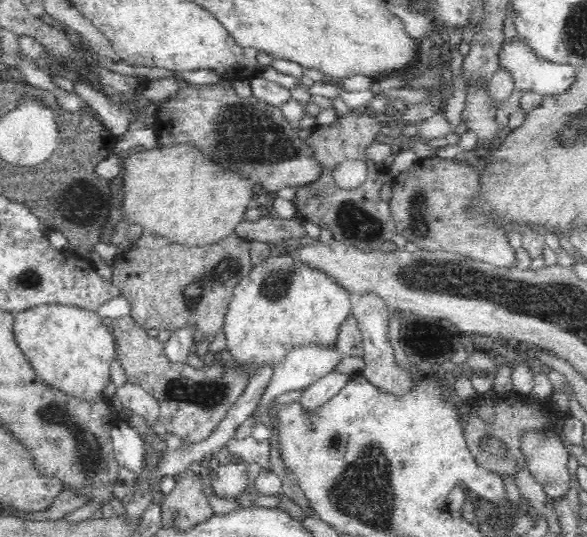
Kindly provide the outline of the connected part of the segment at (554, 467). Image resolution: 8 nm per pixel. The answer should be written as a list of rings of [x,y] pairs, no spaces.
[[[553,431],[546,433],[526,434],[523,437],[521,450],[525,454],[526,467],[534,477],[534,481],[539,483],[547,493],[548,498],[553,501],[566,497],[569,489],[569,452],[567,451],[561,435]]]

